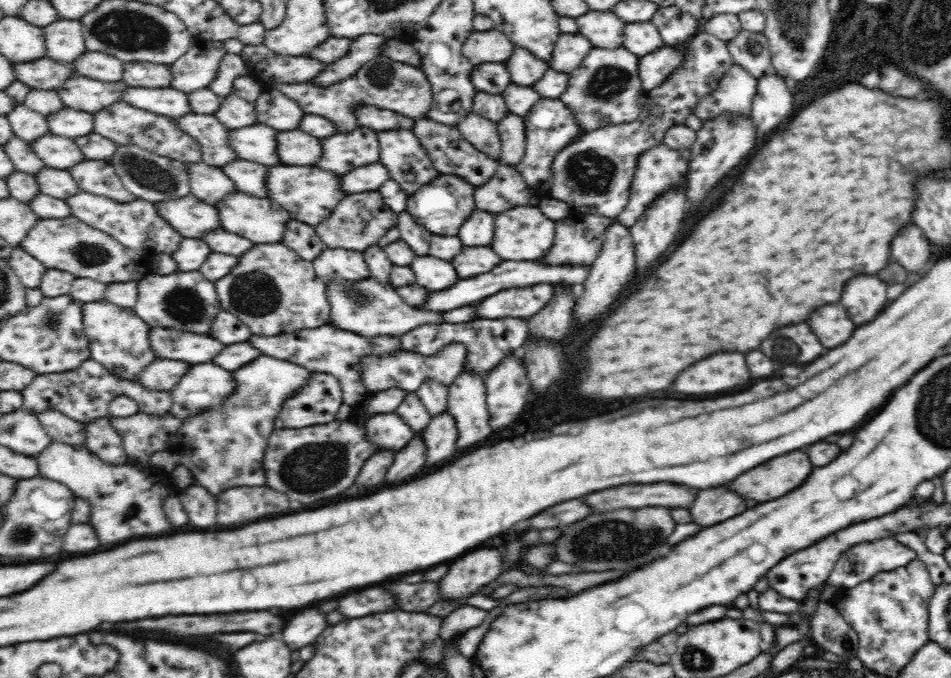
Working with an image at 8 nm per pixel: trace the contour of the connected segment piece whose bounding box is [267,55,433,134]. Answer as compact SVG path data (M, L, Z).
M385 55L365 62L354 76L336 82L332 86L314 86L309 82L279 84L272 82L267 89L278 89L288 98L295 100L305 114L322 116L334 123L335 132L349 133L357 128L356 106L372 105L379 109L391 110L411 119L424 118L433 101L431 84L419 67L397 62Z

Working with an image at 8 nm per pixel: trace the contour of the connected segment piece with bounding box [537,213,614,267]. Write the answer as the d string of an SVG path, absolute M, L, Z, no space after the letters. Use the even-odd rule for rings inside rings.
M588 213L580 222L563 218L556 222L552 248L537 261L548 266L581 264L591 266L602 250L603 234L614 218Z

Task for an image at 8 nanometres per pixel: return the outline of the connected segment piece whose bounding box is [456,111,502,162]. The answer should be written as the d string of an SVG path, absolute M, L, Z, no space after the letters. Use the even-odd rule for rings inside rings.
M472 111L465 114L456 127L464 139L472 143L476 149L500 162L501 140L497 131L497 123Z

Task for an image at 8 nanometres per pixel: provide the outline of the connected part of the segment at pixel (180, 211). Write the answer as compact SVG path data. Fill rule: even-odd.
M193 195L160 201L154 206L164 221L184 238L200 238L202 234L222 229L215 207Z

